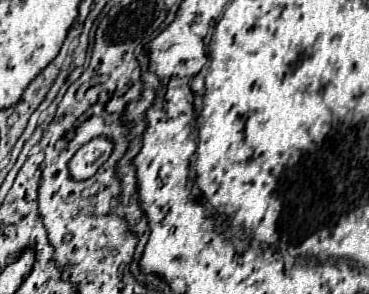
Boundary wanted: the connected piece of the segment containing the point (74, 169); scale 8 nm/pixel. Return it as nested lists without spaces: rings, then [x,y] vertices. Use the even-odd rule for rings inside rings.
[[[103,136],[83,144],[75,152],[75,156],[69,160],[69,176],[73,180],[87,180],[87,178],[91,178],[101,168],[101,164],[109,158],[111,150],[113,150],[111,140],[107,140]]]

